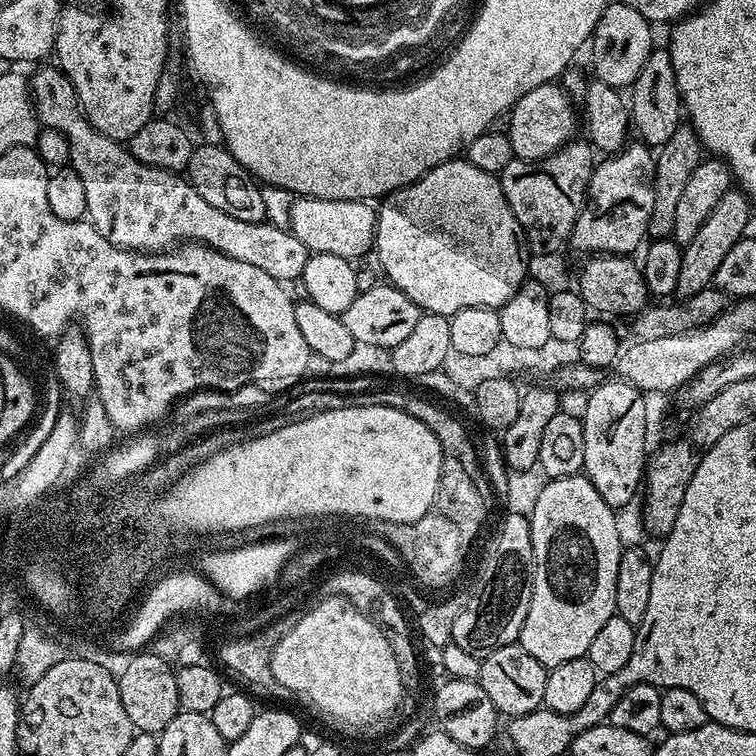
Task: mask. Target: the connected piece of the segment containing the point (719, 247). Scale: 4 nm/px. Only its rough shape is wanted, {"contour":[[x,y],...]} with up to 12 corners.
{"contour":[[729,190],[683,247],[673,293],[689,300],[715,281],[752,215]]}

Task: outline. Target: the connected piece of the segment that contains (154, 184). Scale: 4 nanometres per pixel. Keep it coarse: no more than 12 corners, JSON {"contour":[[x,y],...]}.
{"contour":[[52,66],[31,85],[69,144],[87,219],[111,244],[189,236],[299,281],[287,227],[210,206],[183,175],[138,161],[84,115]]}

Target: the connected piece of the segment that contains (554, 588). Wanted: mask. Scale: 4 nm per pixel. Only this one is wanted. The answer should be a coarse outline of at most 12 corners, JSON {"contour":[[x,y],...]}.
{"contour":[[539,489],[519,644],[551,670],[616,615],[617,513]]}

